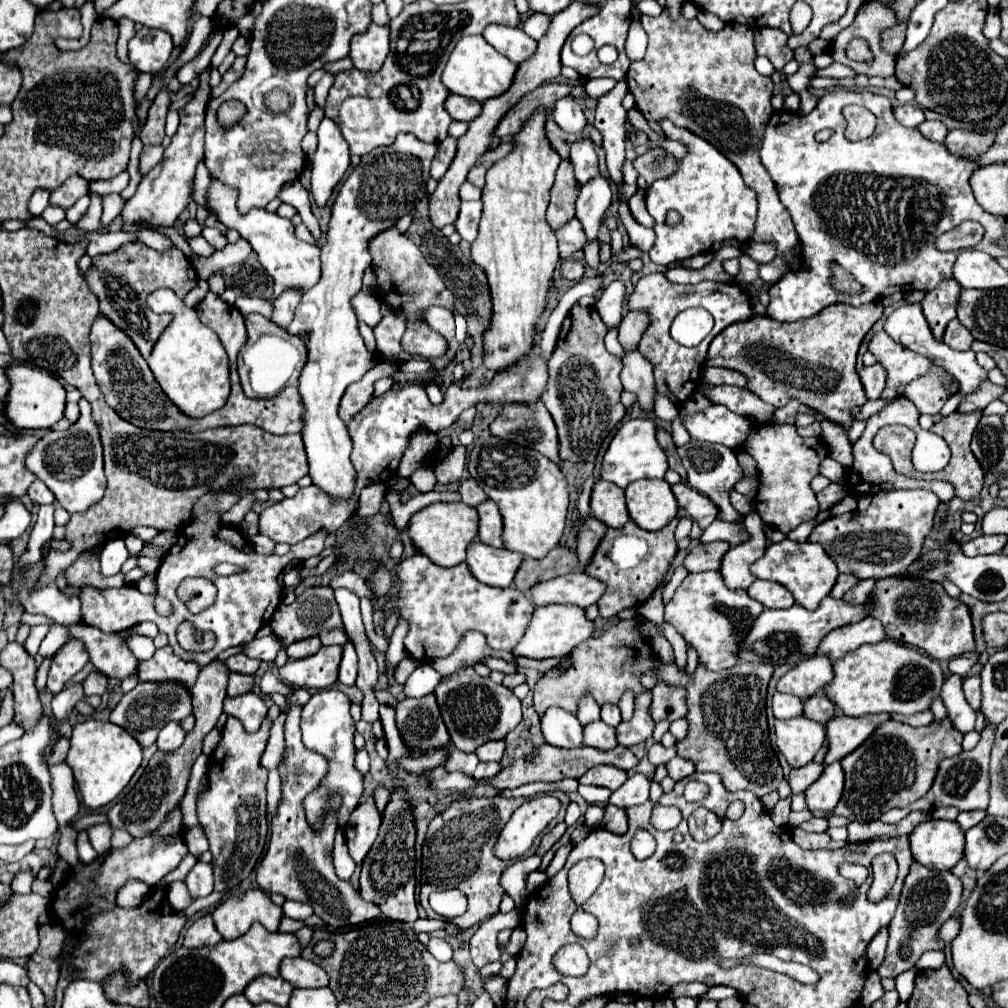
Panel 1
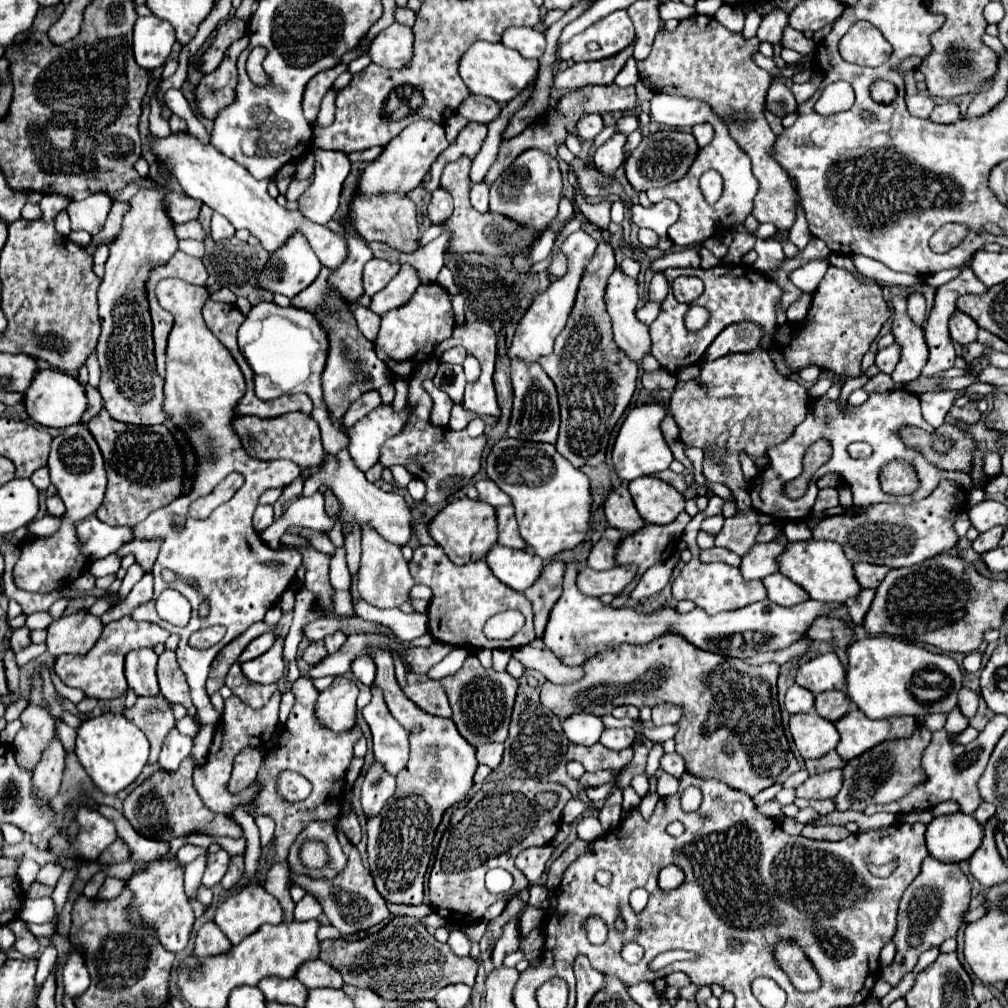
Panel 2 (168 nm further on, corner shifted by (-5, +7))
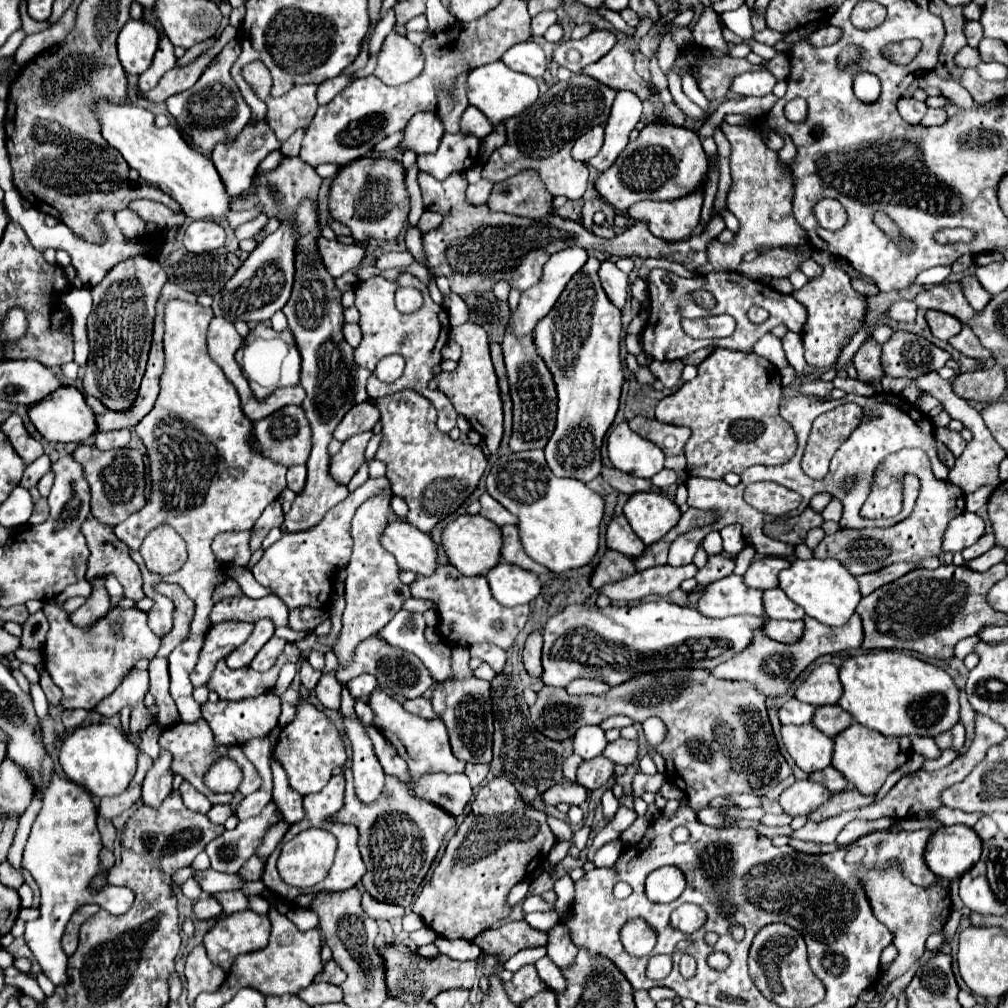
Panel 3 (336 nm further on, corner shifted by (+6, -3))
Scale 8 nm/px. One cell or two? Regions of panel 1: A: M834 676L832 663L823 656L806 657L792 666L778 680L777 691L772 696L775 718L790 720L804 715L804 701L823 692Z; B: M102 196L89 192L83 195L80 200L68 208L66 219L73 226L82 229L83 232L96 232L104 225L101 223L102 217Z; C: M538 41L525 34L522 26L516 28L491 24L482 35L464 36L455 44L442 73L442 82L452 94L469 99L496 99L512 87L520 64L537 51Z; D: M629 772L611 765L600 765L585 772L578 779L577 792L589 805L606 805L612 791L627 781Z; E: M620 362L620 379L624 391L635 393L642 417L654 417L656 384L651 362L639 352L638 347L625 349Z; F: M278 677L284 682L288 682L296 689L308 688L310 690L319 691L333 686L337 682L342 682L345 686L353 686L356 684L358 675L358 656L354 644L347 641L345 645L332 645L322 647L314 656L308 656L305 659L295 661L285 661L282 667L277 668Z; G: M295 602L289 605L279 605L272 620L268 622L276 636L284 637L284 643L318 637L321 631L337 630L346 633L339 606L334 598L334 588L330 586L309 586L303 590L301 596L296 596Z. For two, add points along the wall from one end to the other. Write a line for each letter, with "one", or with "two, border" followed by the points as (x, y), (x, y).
A: two, border (777, 691), (796, 695), (803, 701)
B: two, border (87, 193), (89, 205), (76, 225)
C: two, border (482, 34), (493, 47), (519, 65)
D: two, border (580, 785), (598, 785), (607, 787), (611, 791)
E: one
F: two, border (343, 645), (337, 672), (338, 679)
G: one

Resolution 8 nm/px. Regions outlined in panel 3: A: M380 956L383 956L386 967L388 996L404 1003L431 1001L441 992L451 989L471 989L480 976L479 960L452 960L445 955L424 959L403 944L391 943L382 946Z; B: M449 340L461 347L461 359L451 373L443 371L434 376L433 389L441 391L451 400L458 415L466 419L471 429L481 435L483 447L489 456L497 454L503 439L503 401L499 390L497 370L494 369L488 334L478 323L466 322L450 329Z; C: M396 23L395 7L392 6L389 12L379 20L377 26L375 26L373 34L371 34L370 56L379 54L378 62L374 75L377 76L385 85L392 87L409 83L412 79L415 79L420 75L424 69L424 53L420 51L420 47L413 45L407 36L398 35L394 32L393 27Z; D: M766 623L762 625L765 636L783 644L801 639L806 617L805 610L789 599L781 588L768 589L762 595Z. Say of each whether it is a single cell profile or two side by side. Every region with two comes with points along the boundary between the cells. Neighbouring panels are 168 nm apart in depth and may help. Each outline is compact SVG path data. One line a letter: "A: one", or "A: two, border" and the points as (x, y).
A: one
B: one
C: two, border (393, 32), (383, 40), (379, 52)
D: two, border (768, 619), (785, 619), (802, 620)

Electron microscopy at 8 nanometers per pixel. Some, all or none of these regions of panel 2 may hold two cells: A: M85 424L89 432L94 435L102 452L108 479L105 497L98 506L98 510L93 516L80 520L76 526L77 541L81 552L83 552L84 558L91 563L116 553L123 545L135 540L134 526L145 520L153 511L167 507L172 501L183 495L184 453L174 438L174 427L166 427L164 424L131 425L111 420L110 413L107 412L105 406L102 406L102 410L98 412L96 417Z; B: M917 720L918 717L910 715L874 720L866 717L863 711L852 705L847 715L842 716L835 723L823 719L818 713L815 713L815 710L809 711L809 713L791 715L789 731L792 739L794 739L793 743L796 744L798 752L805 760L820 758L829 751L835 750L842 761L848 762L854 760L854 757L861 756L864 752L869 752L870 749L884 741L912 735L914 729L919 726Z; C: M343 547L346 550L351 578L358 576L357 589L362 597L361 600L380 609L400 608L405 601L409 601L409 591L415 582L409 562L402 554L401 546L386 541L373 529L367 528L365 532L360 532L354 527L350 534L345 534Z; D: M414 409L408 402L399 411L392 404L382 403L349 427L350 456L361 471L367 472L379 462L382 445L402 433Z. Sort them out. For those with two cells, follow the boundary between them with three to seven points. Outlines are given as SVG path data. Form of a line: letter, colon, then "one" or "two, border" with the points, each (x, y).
A: two, border (94, 515), (107, 524), (129, 525), (132, 528)
B: two, border (835, 723), (834, 726), (839, 735), (835, 749)
C: two, border (361, 532), (360, 560), (357, 574)
D: one

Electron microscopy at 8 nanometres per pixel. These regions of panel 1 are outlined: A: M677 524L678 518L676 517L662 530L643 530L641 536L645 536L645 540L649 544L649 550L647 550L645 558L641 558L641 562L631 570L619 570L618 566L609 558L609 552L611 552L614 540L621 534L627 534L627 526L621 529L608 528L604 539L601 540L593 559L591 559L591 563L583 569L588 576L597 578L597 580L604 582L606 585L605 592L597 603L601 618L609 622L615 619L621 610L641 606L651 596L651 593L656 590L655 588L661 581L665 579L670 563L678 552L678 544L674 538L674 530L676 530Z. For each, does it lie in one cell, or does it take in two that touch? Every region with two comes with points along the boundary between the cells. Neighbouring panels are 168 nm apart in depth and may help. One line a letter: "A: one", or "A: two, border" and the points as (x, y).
A: one

